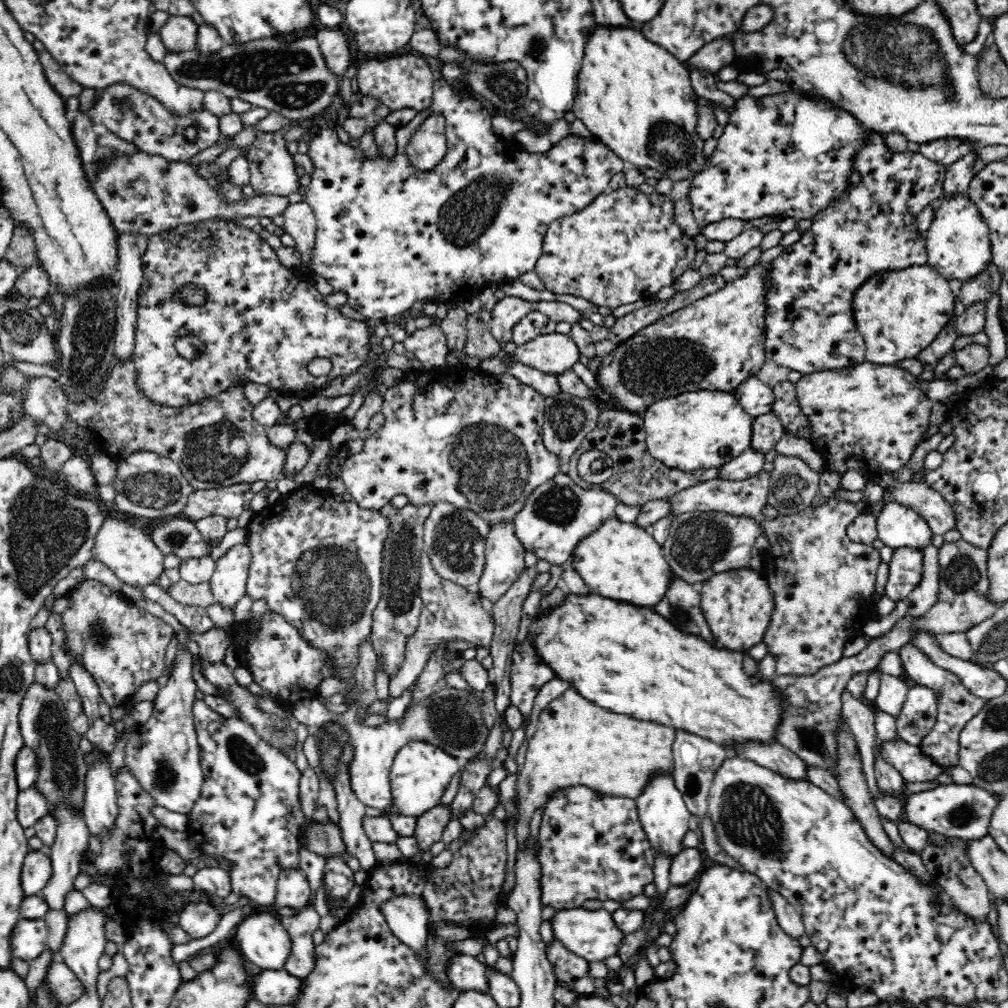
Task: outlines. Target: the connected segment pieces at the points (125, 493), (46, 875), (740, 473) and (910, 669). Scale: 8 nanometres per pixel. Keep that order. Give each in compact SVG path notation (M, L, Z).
M140 450L118 460L117 465L112 487L116 491L113 505L118 510L143 519L159 519L177 515L187 506L188 496L193 492L192 486L186 481L178 464L171 459L156 455L156 452Z
M31 849L25 856L22 872L21 885L25 896L40 894L48 884L52 876L52 859L44 849Z
M748 448L741 456L716 469L717 479L730 480L731 482L747 480L762 471L764 457L764 454L757 454L756 451Z
M906 643L898 651L902 659L906 680L910 684L928 687L936 695L935 724L931 732L919 744L921 752L943 767L958 765L960 734L966 723L984 708L986 700L972 694L955 674L932 663L918 647Z

